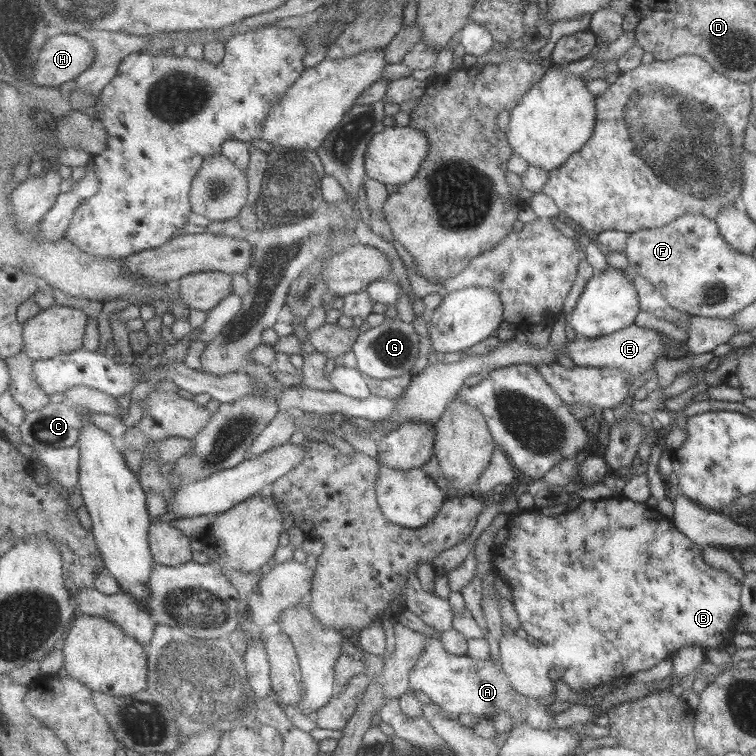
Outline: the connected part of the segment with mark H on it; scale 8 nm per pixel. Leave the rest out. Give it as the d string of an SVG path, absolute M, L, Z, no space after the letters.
M52 33L43 46L32 80L41 86L57 88L76 80L96 62L97 46L75 33Z

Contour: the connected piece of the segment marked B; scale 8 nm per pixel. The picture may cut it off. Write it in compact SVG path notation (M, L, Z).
M621 495L609 496L596 500L574 500L573 507L564 513L553 516L542 515L537 508L521 510L509 518L507 541L495 547L493 551L493 571L503 577L511 593L511 604L517 614L520 628L527 636L541 644L547 644L555 650L555 670L559 680L563 681L572 691L580 692L587 688L611 682L613 678L634 676L647 671L653 666L672 657L679 648L697 644L703 650L722 649L732 643L733 624L740 613L740 588L742 584L720 568L709 566L702 557L702 549L690 538L681 534L674 524L655 507L644 502L635 502Z

